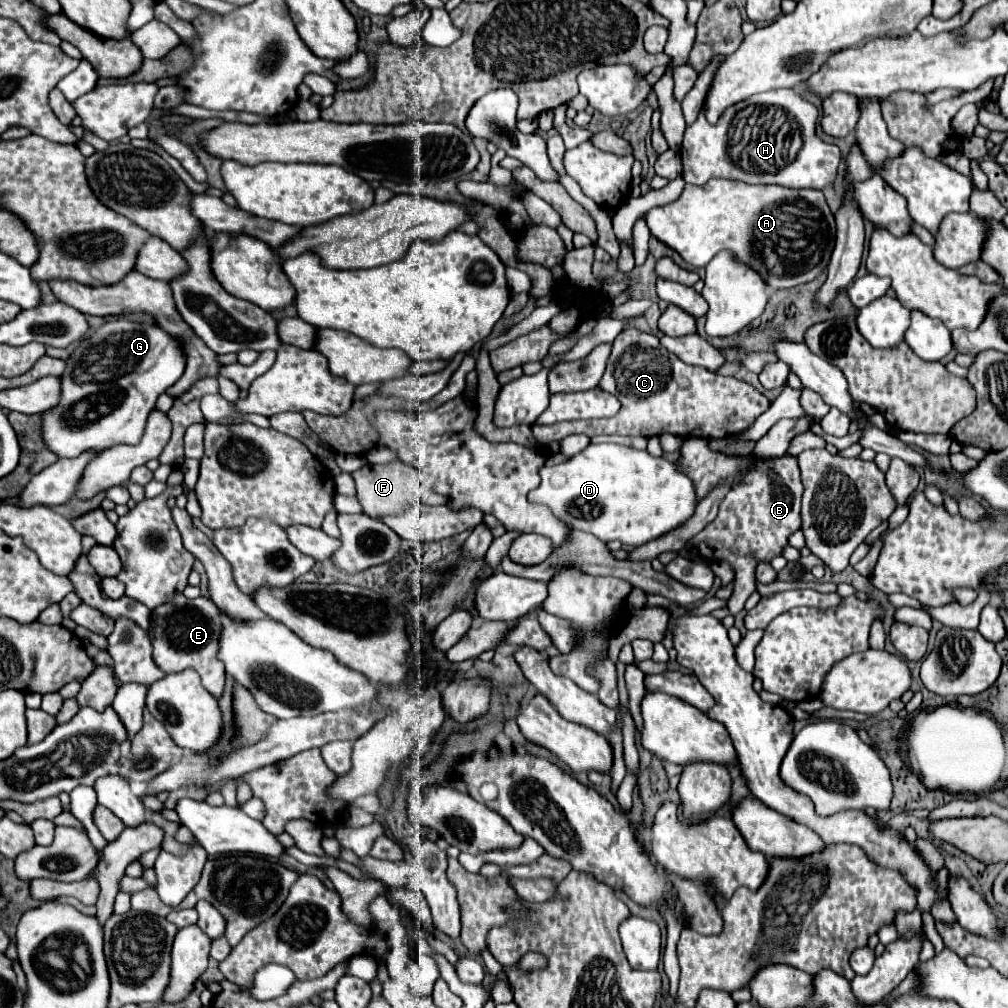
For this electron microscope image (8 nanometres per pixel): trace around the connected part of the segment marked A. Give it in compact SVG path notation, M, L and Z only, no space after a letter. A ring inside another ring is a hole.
M711 179L703 187L685 185L681 197L669 205L655 207L645 213L651 235L673 247L693 267L705 267L719 251L733 251L743 263L759 271L767 285L775 289L791 289L813 281L823 269L833 247L833 213L825 197L817 189L787 189L779 185L749 185L743 181Z

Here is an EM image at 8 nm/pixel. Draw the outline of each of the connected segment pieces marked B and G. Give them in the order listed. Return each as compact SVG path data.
M689 437L681 445L681 457L677 469L687 475L697 493L697 501L705 499L723 479L735 479L723 501L719 503L717 519L713 519L701 533L687 541L687 547L699 551L709 561L727 561L733 571L733 593L727 601L729 613L735 615L743 609L747 597L755 591L755 569L759 563L769 563L773 557L783 555L791 533L801 529L801 493L797 459L781 455L773 459L759 459L753 455L725 455L713 451L707 439Z
M111 321L99 327L95 333L85 337L67 359L67 369L63 371L63 399L57 409L47 413L43 419L43 439L59 457L75 457L85 449L105 451L117 443L137 445L145 431L145 421L151 407L167 387L171 387L185 369L185 355L179 343L161 331L157 325L133 323L133 321Z

